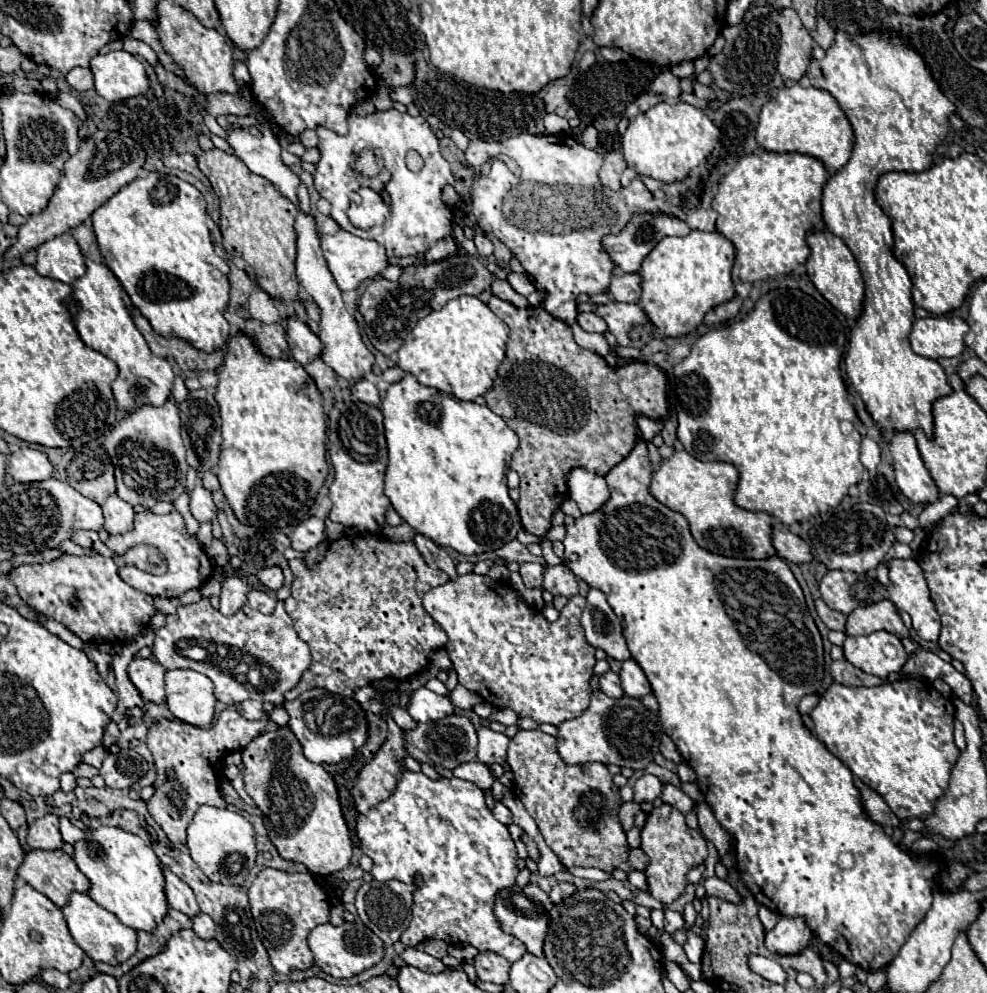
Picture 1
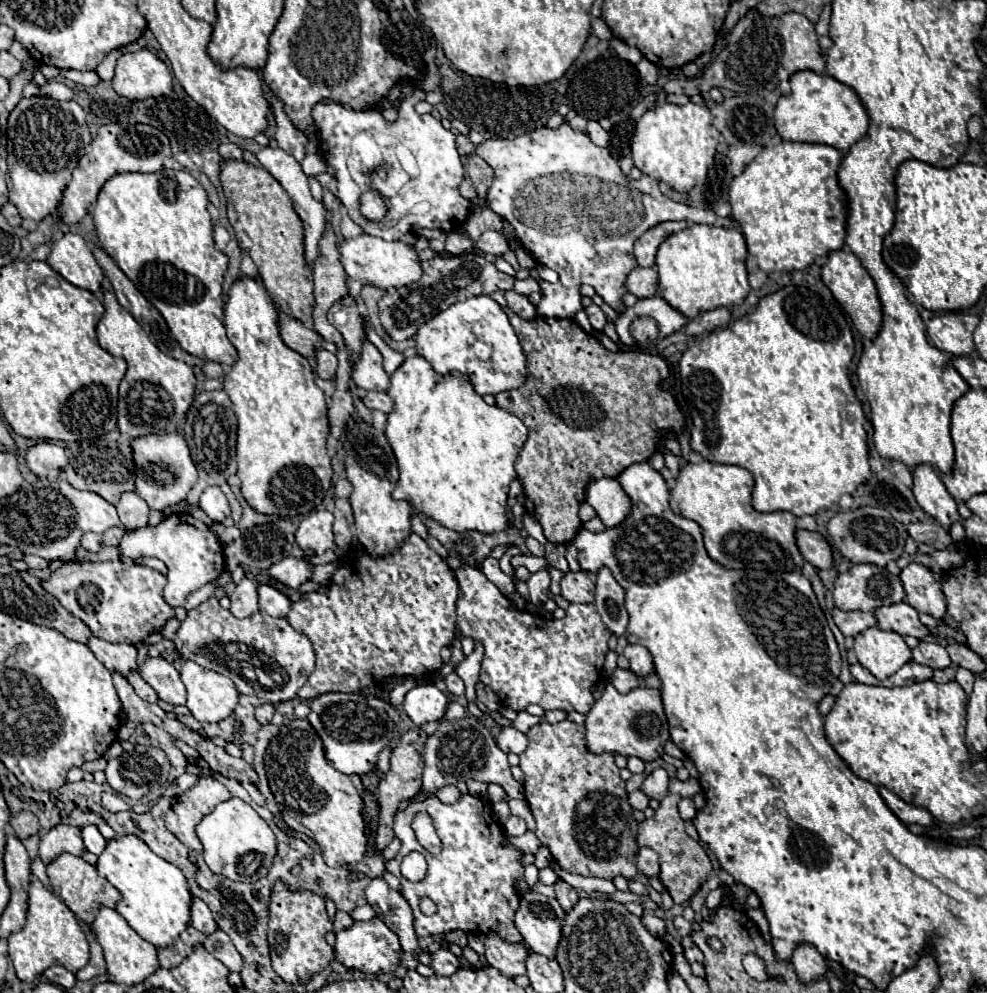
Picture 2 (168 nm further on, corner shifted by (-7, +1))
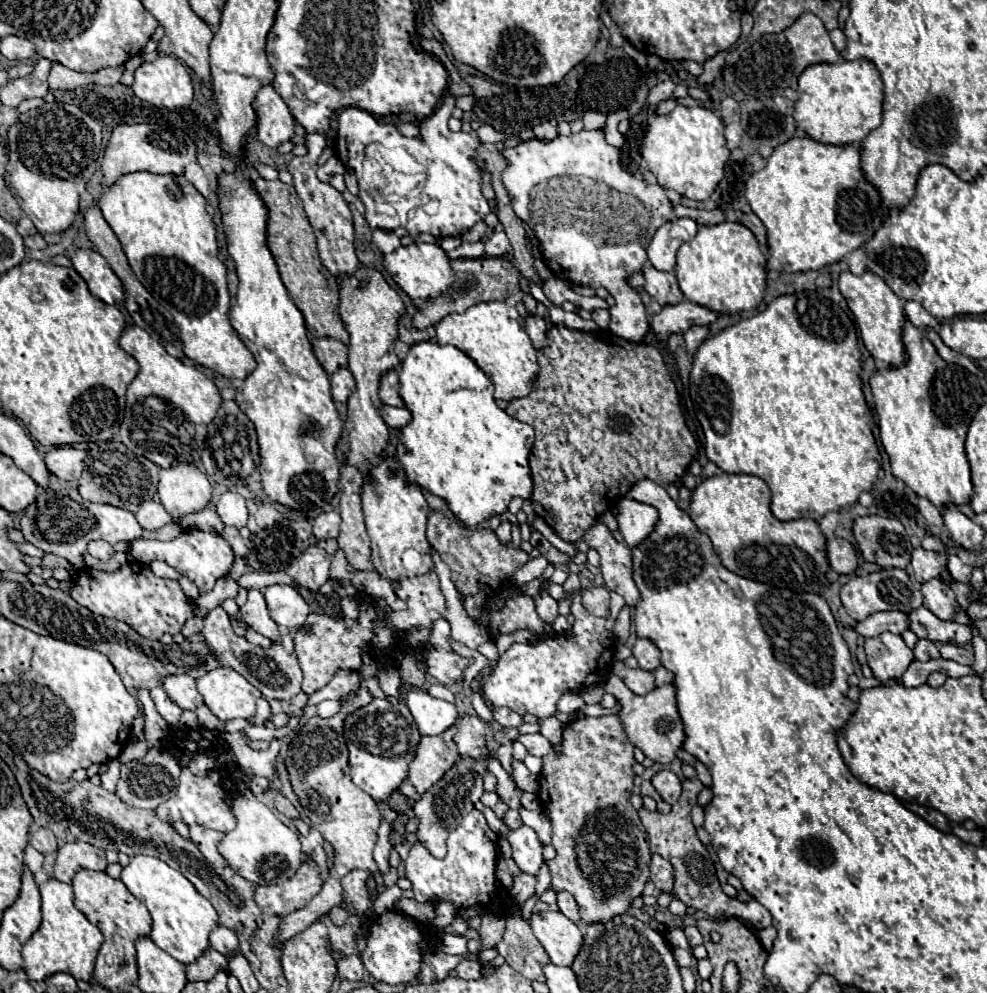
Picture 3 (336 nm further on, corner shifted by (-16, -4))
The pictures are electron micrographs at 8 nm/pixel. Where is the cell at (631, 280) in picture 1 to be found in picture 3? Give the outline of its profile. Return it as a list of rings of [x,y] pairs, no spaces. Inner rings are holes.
[[[646,263],[644,267],[644,289],[650,297],[654,297],[660,305],[676,305],[684,299],[674,273],[664,273],[654,269],[652,265]]]

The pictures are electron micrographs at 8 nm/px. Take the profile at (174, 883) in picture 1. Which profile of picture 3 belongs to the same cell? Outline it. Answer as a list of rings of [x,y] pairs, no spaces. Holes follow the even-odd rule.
[[[218,925],[216,929],[212,929],[210,933],[210,945],[220,951],[222,955],[230,955],[238,949],[238,937],[234,931],[226,929],[224,925]]]

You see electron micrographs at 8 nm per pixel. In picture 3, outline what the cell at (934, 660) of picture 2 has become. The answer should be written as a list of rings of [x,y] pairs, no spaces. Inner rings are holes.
[[[920,639],[914,647],[914,657],[918,661],[930,661],[930,659],[940,659],[940,649],[936,643],[928,641],[928,639]]]

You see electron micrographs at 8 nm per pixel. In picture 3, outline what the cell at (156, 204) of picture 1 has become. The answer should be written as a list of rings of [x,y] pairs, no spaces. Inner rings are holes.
[[[146,171],[128,173],[104,191],[100,209],[106,223],[122,243],[138,281],[172,313],[180,329],[186,357],[230,379],[244,379],[248,373],[252,373],[256,361],[228,321],[230,293],[226,285],[226,265],[218,259],[214,221],[206,211],[206,199],[196,191],[196,187],[184,177],[176,175],[152,175]]]

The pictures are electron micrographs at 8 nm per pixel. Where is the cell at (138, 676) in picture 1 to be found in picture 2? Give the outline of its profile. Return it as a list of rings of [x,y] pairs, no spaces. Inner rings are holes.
[[[147,658],[141,670],[141,678],[157,692],[157,696],[173,706],[185,704],[185,686],[179,678],[179,672],[173,664],[165,662],[163,658]]]

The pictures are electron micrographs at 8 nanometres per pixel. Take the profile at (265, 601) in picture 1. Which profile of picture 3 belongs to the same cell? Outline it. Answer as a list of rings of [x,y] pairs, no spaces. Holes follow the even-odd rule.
[[[270,585],[264,589],[264,597],[270,617],[276,621],[278,627],[296,629],[306,621],[310,613],[310,605],[290,585]]]

